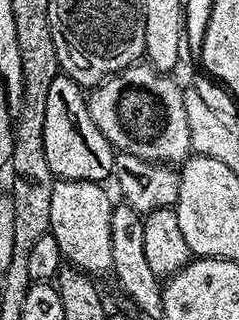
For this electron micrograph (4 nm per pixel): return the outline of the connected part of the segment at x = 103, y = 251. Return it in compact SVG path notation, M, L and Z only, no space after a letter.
M56 179L53 197L49 197L49 234L55 238L64 260L70 266L99 277L102 271L111 271L113 237L111 236L111 209L113 198L103 183Z

